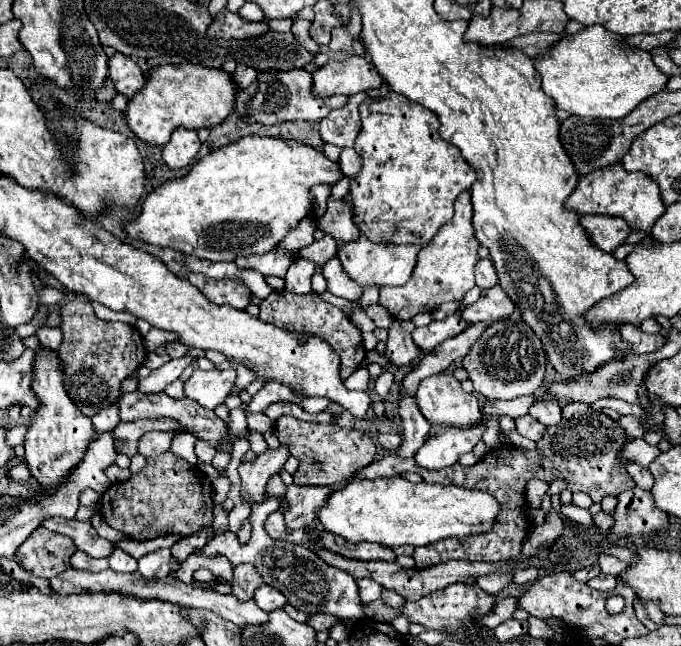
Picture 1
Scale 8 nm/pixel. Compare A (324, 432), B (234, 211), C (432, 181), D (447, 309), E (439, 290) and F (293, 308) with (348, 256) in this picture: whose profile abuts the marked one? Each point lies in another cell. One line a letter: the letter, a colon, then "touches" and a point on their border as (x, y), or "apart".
A: apart
B: apart
C: touches (389, 244)
D: apart
E: touches (409, 277)
F: apart

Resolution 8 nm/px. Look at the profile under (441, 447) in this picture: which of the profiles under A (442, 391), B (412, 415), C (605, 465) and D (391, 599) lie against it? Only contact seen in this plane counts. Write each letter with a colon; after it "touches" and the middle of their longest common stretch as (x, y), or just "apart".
A: touches (464, 428)
B: touches (419, 448)
C: touches (432, 469)
D: apart

